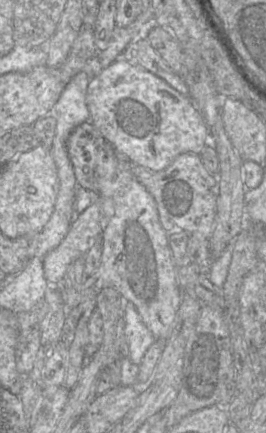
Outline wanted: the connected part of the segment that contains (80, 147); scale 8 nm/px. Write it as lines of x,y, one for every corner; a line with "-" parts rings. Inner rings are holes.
90,121
77,126
66,142
78,186
97,193
95,168
107,151
115,149

